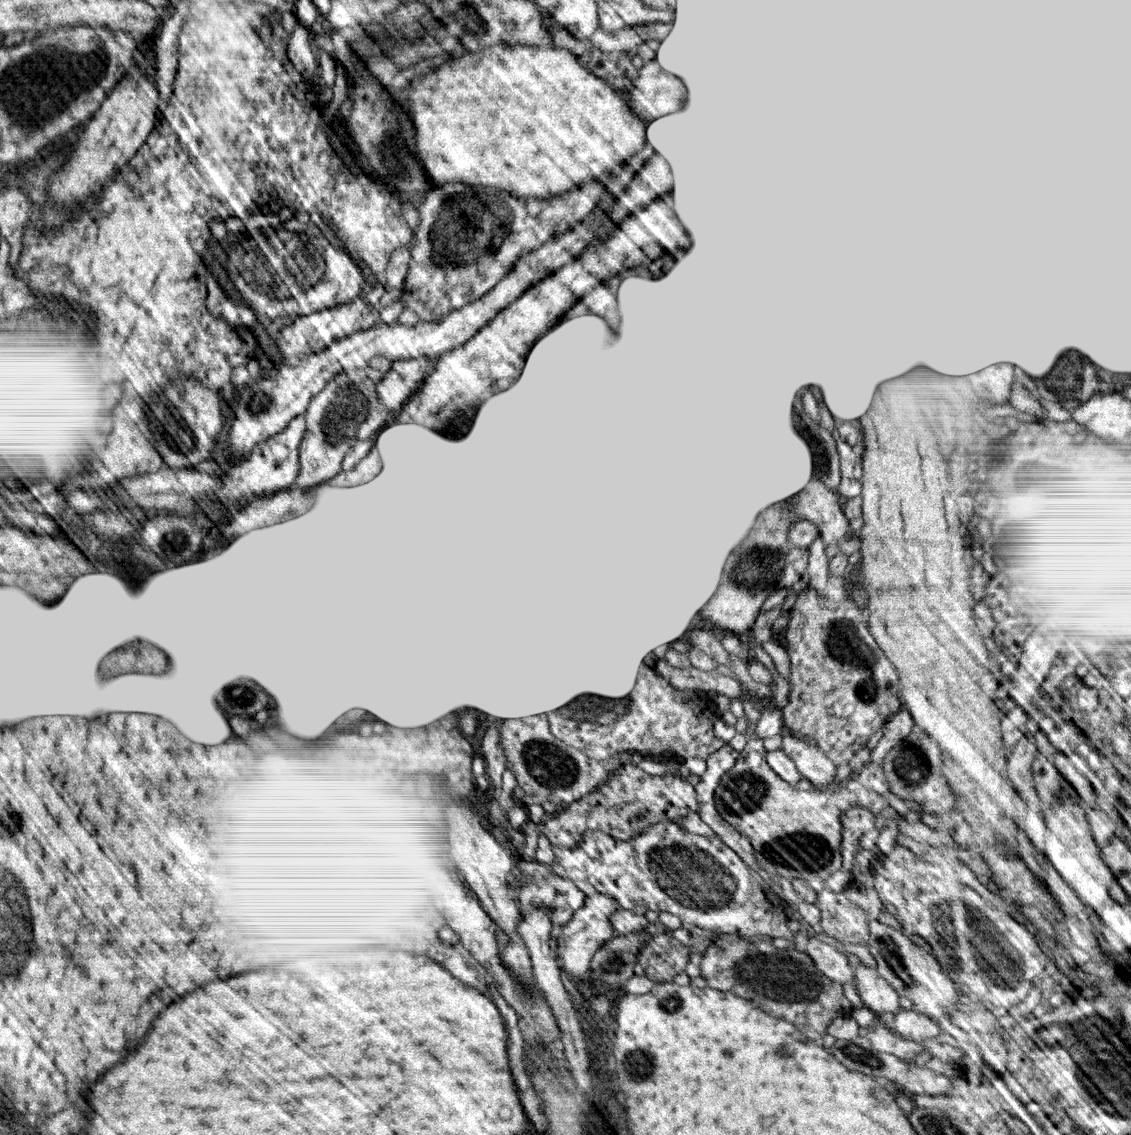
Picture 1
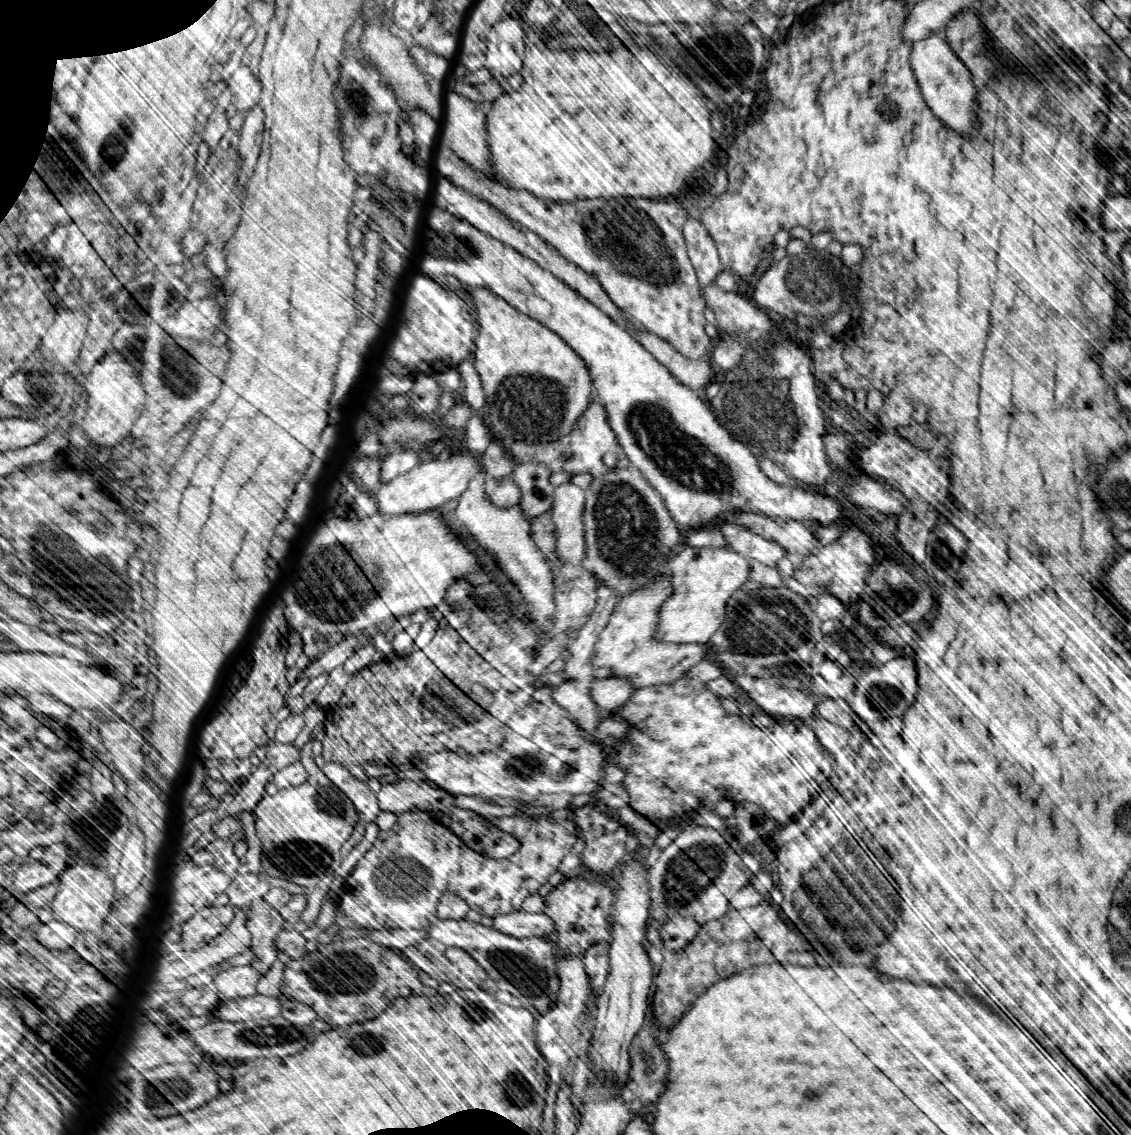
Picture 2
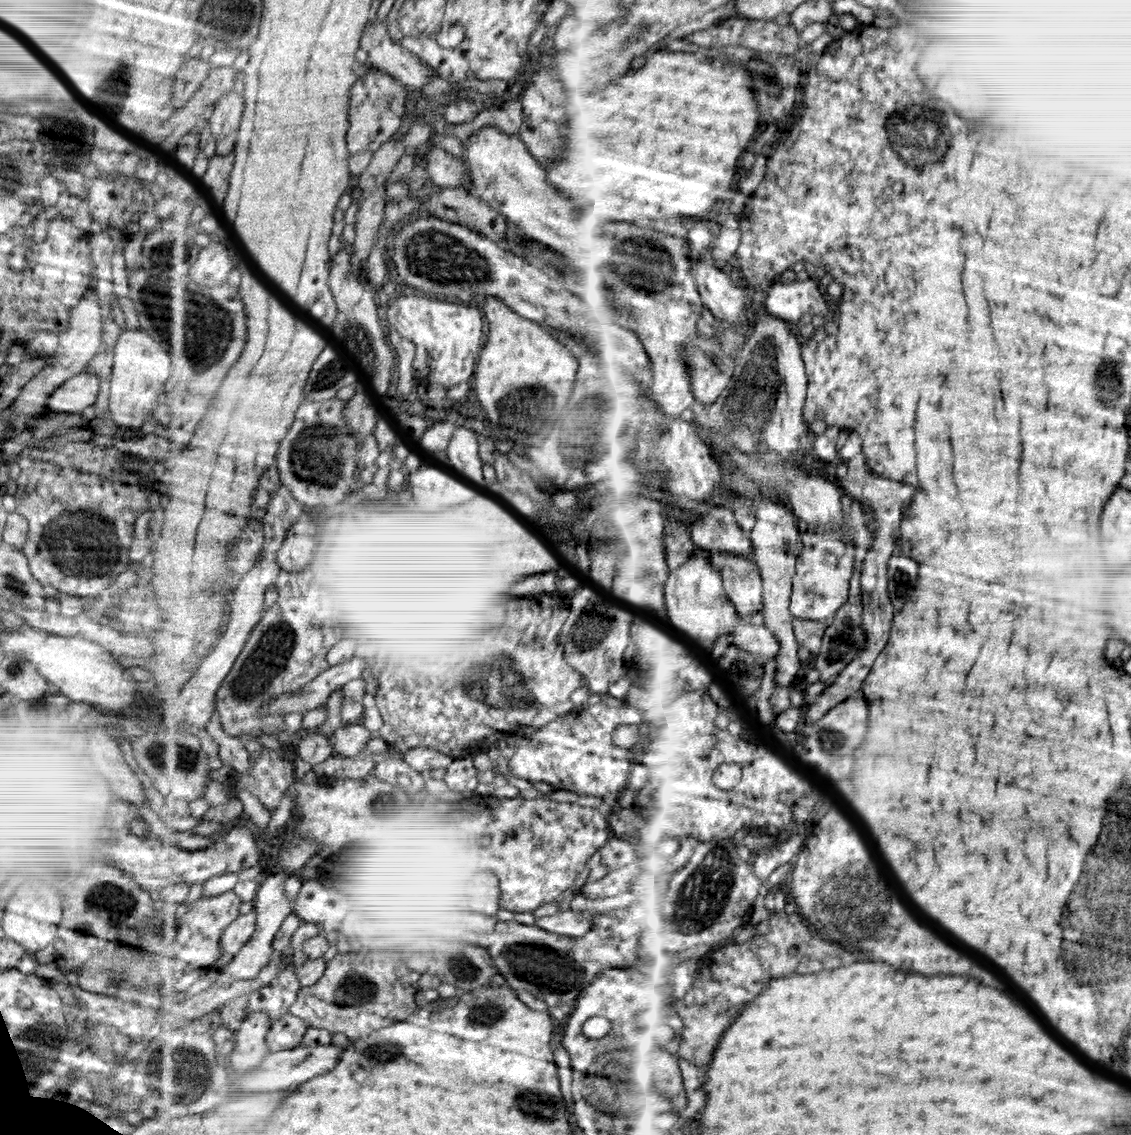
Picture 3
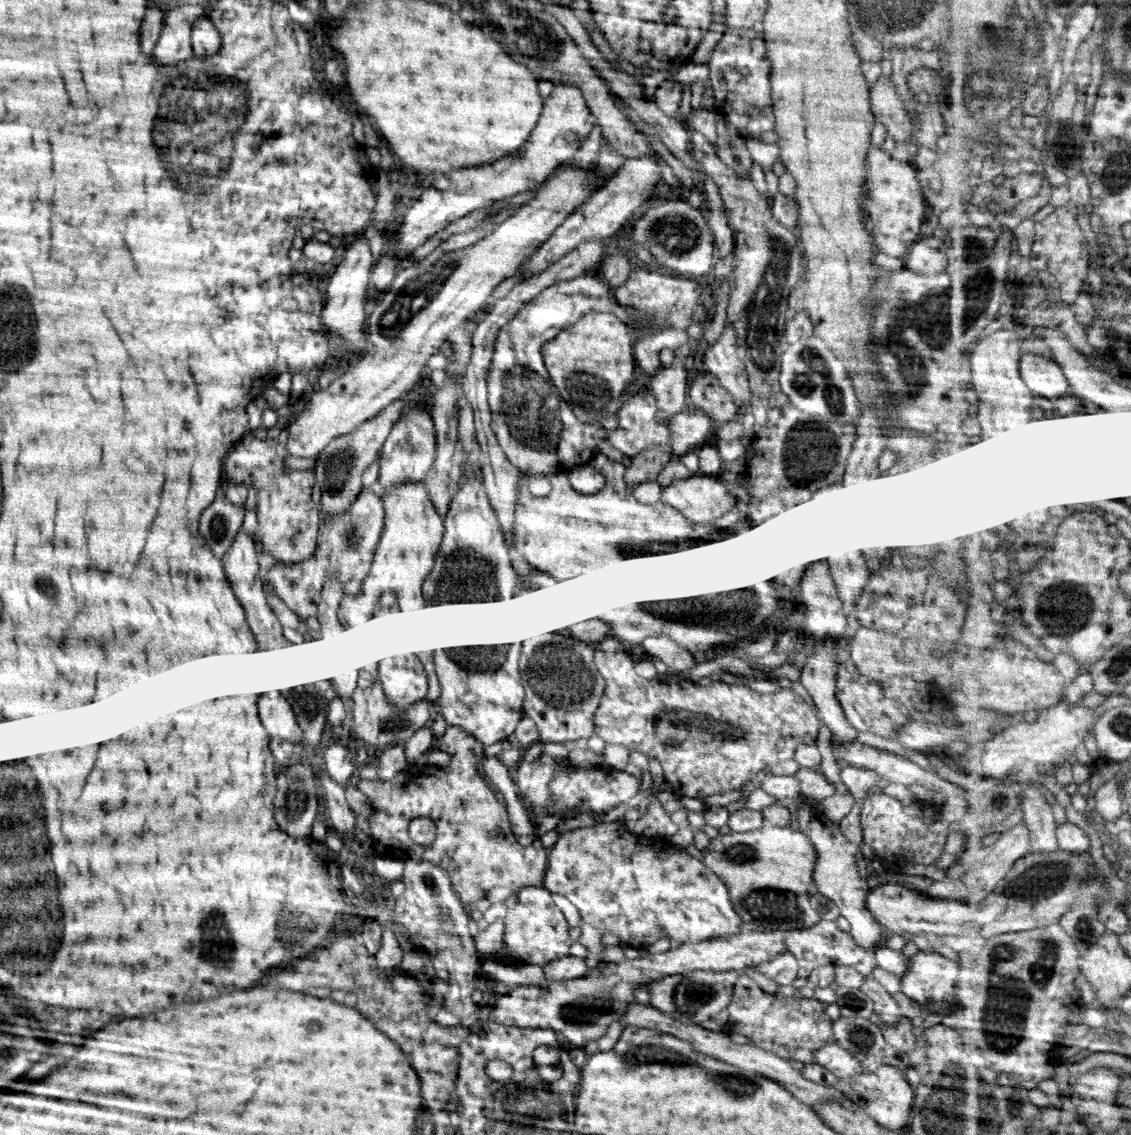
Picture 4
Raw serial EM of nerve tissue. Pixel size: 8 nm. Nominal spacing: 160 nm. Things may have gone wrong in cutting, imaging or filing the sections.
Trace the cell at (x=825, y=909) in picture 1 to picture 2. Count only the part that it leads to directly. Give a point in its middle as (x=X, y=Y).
(x=265, y=920)

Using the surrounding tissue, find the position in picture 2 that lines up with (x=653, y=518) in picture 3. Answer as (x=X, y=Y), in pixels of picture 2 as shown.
(x=668, y=498)

